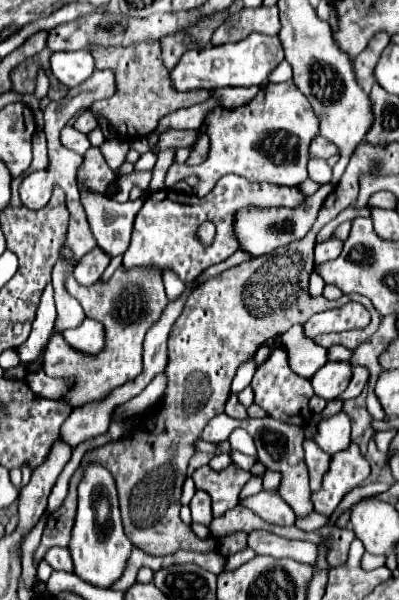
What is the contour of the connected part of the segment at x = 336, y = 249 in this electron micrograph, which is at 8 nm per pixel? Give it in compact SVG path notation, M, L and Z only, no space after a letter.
M330 237L328 241L316 245L316 249L314 249L314 261L316 261L316 265L320 265L324 261L336 259L340 255L340 251L342 251L342 241Z

